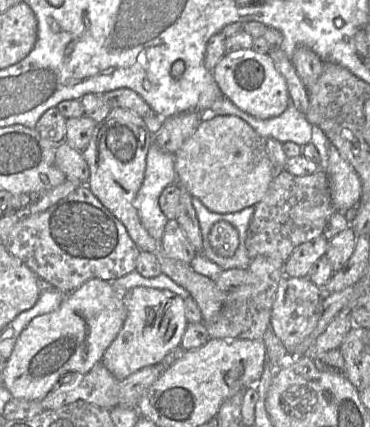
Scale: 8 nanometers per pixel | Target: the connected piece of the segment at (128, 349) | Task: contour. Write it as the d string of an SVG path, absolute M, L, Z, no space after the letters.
M135 287L124 293L123 301L126 319L100 361L118 381L145 367L161 363L169 353L181 346L188 325L185 299L173 292Z

